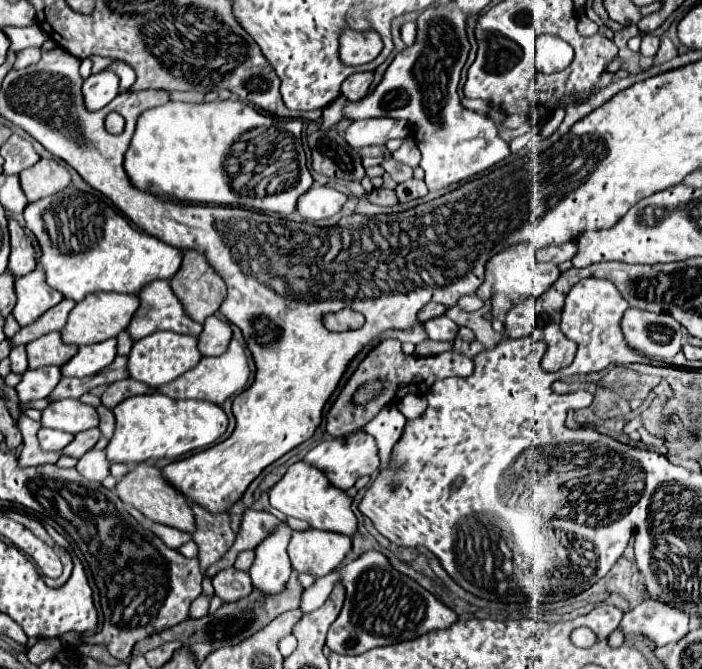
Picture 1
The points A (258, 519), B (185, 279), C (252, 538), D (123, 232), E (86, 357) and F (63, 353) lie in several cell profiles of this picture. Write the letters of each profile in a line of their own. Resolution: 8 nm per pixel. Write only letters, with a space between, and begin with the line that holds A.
A C
B
D
E
F

